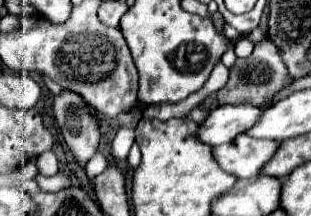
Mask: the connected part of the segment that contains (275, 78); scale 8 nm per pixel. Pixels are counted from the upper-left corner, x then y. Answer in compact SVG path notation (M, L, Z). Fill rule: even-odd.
M267 39L265 43L257 43L255 45L255 51L249 59L237 59L237 65L231 69L229 73L229 81L227 85L209 95L205 99L205 103L211 103L211 101L219 101L219 103L233 103L233 105L239 105L239 103L251 103L251 105L271 105L275 95L283 89L287 89L289 85L293 83L293 77L289 75L281 55L279 55L279 49Z

